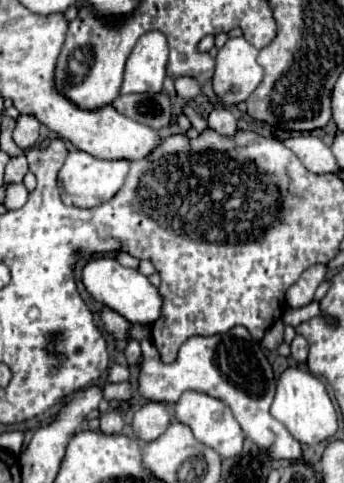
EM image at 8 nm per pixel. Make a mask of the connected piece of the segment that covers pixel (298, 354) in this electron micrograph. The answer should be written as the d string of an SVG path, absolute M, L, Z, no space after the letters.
M297 335L291 343L291 357L297 361L297 363L305 363L307 361L307 353L309 353L309 343L305 337Z

